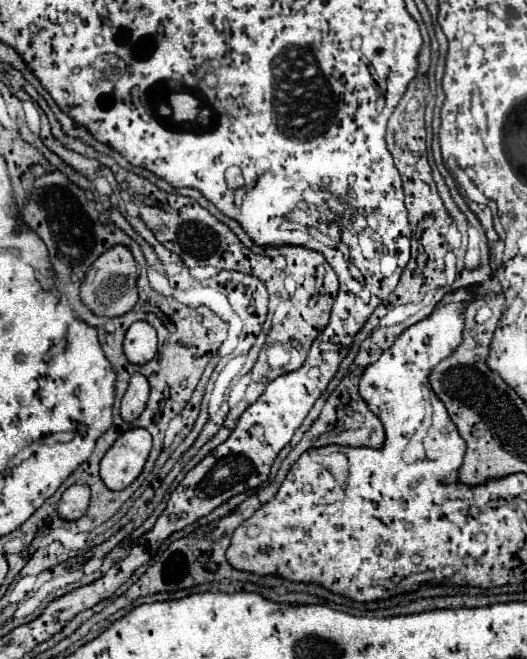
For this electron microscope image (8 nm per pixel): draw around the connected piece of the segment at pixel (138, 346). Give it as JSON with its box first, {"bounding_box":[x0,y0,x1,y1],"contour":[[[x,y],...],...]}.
{"bounding_box":[123,321,157,365],"contour":[[[145,321],[133,323],[125,335],[123,349],[131,363],[143,365],[151,361],[157,355],[157,331]]]}

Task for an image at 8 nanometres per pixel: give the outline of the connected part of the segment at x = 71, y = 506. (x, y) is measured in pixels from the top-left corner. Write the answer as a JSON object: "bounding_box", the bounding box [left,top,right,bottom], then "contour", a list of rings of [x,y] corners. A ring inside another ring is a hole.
{"bounding_box":[57,483,89,521],"contour":[[[75,483],[63,493],[57,511],[61,519],[71,521],[85,515],[87,507],[89,507],[89,487],[85,483]]]}

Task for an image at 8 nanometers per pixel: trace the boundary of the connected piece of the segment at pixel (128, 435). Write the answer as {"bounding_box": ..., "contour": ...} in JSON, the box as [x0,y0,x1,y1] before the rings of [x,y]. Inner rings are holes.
{"bounding_box":[101,429,151,491],"contour":[[[145,429],[125,431],[101,459],[103,483],[113,491],[121,491],[127,485],[131,485],[143,471],[149,451],[151,451],[149,431]]]}

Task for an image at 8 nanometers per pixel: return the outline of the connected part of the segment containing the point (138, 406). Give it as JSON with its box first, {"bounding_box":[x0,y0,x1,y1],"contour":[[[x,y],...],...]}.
{"bounding_box":[121,373,149,421],"contour":[[[135,373],[129,381],[129,387],[121,399],[121,417],[123,421],[137,419],[149,401],[149,381],[145,375]]]}

